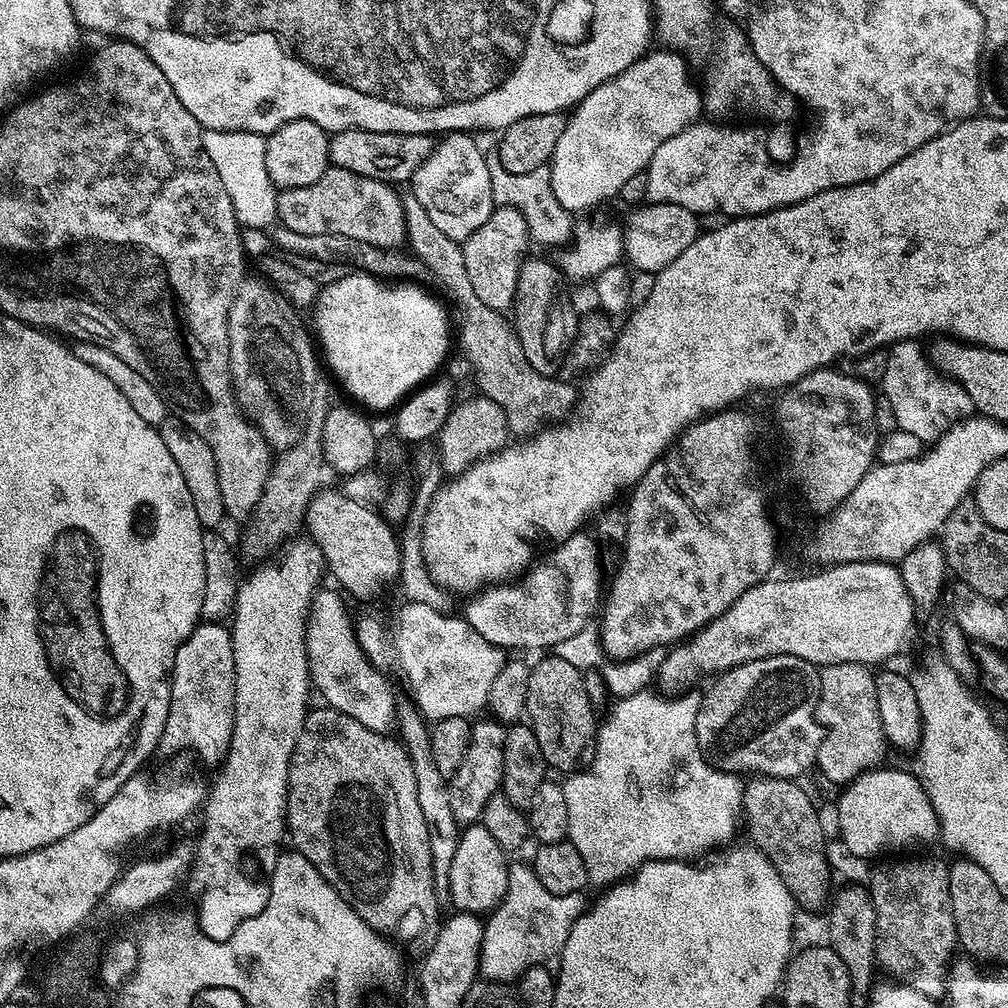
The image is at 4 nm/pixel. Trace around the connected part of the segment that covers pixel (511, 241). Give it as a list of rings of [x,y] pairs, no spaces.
[[[493,207],[492,214],[474,234],[463,241],[466,270],[470,273],[470,283],[474,286],[478,298],[486,302],[486,306],[500,311],[513,307],[516,299],[516,283],[520,273],[521,261],[516,260],[516,240],[512,231],[524,228],[524,215],[513,208]]]

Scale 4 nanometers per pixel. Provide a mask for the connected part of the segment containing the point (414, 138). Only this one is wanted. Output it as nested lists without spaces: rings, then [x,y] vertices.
[[[343,128],[328,137],[328,158],[331,167],[350,170],[366,178],[381,180],[393,186],[411,181],[421,161],[432,148],[431,137],[418,132],[374,132],[361,128]]]

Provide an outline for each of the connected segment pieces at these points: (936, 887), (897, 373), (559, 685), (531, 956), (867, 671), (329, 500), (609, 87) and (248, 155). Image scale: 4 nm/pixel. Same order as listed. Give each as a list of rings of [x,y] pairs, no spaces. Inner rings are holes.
[[[928,856],[925,860],[900,860],[904,858],[896,858],[893,864],[884,864],[881,868],[873,867],[871,869],[870,893],[872,896],[873,908],[876,911],[876,959],[879,967],[885,968],[887,975],[891,979],[910,985],[914,990],[918,990],[922,994],[933,998],[940,998],[945,995],[946,985],[948,983],[948,970],[950,961],[953,959],[952,951],[958,948],[958,937],[956,934],[956,923],[954,922],[954,914],[950,906],[950,874],[948,873],[949,865],[943,864],[940,860]]]
[[[915,339],[902,340],[887,349],[888,361],[882,377],[884,396],[892,407],[895,427],[899,431],[908,432],[915,438],[936,438],[951,425],[973,415],[972,399],[951,375],[940,373],[916,344],[919,343]]]
[[[555,654],[545,656],[548,656],[545,660],[531,665],[525,702],[526,720],[532,725],[534,734],[538,734],[538,746],[542,746],[545,765],[568,774],[581,763],[579,760],[584,755],[584,759],[589,755],[598,731],[598,719],[592,709],[595,708],[594,701],[588,697],[585,673],[566,662],[566,658]]]
[[[516,862],[509,863],[506,894],[484,920],[479,975],[488,982],[512,982],[529,968],[559,965],[566,938],[570,938],[574,922],[584,913],[584,898],[578,892],[550,894],[535,872],[520,872]]]
[[[842,662],[820,668],[820,697],[816,720],[824,729],[824,740],[816,755],[815,767],[832,784],[843,786],[869,768],[877,767],[884,756],[886,741],[879,720],[875,675],[867,664]]]
[[[321,490],[312,497],[306,517],[307,535],[322,550],[330,576],[356,600],[376,600],[401,579],[401,541],[392,533],[393,525],[372,508],[375,507],[352,500],[343,491]]]
[[[659,51],[653,56],[641,55],[625,72],[619,72],[611,80],[598,86],[572,108],[572,116],[570,112],[562,130],[562,138],[558,138],[558,146],[552,151],[550,161],[552,190],[564,208],[588,208],[607,196],[615,197],[626,178],[632,178],[634,174],[647,169],[654,150],[658,150],[662,142],[674,138],[674,134],[683,129],[680,124],[687,128],[701,119],[702,114],[696,111],[696,96],[692,96],[696,84],[684,88],[684,80],[680,80],[680,61],[684,56],[676,60],[679,51]]]
[[[208,130],[204,132],[204,149],[206,154],[210,154],[210,162],[214,162],[214,170],[218,170],[218,178],[222,178],[222,186],[226,186],[226,194],[230,194],[230,202],[236,211],[237,221],[245,229],[264,227],[267,229],[277,219],[278,189],[266,174],[265,137],[259,132]]]

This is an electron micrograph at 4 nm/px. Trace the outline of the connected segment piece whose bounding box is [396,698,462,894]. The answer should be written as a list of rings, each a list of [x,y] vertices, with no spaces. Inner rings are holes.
[[[401,699],[396,705],[396,728],[414,766],[414,782],[418,789],[418,807],[422,810],[422,818],[426,818],[426,834],[430,834],[430,858],[432,859],[432,877],[436,883],[437,893],[444,894],[448,890],[450,878],[450,862],[454,862],[454,850],[458,850],[458,842],[462,831],[457,824],[454,812],[450,807],[450,790],[448,780],[443,776],[434,762],[434,754],[430,754],[430,728],[420,711],[409,699]]]

